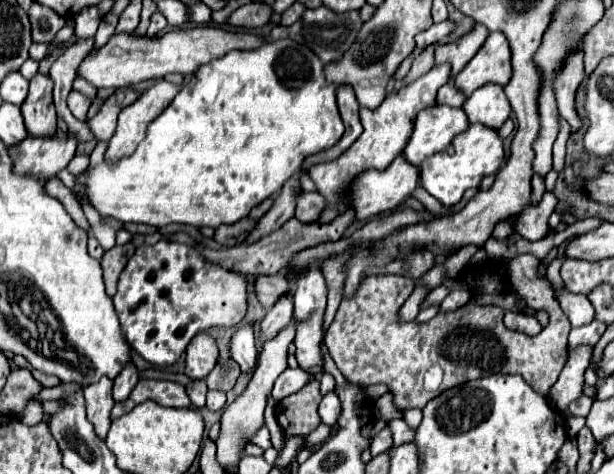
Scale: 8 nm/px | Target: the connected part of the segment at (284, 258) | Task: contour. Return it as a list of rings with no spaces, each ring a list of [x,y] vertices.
[[[347,208],[343,214],[339,214],[333,222],[329,224],[323,224],[323,222],[309,222],[309,224],[303,224],[299,222],[297,218],[291,218],[287,220],[287,224],[283,224],[277,232],[271,232],[269,236],[263,236],[259,242],[253,242],[251,246],[237,246],[237,248],[227,248],[227,250],[209,250],[207,246],[203,244],[197,244],[197,250],[213,264],[219,264],[235,274],[253,274],[253,276],[259,276],[259,274],[275,274],[275,272],[281,272],[285,268],[285,264],[289,262],[291,254],[293,252],[299,252],[299,248],[307,248],[307,246],[313,246],[313,244],[319,244],[319,242],[335,242],[343,236],[343,232],[347,230],[349,224],[353,224],[357,220],[355,216],[355,210]]]

